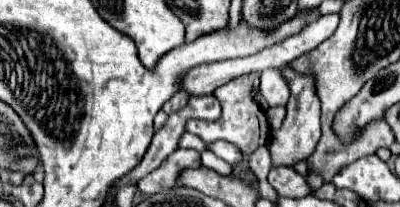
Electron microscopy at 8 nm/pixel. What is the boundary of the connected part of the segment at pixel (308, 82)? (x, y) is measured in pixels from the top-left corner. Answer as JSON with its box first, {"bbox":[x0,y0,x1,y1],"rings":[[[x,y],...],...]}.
{"bbox":[270,66,320,166],"rings":[[[282,66],[280,72],[284,72],[284,78],[288,80],[292,96],[288,100],[288,116],[284,118],[282,128],[270,138],[270,152],[274,166],[292,166],[298,160],[306,160],[320,140],[320,98],[316,94],[314,74],[298,74],[292,66]]]}

